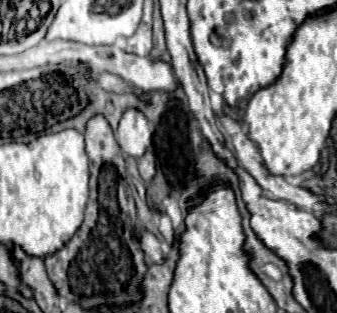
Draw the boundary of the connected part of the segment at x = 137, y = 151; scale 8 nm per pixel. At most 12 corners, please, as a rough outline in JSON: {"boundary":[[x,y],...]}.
{"boundary":[[125,111],[117,143],[133,159],[141,159],[153,135],[145,115]]}

